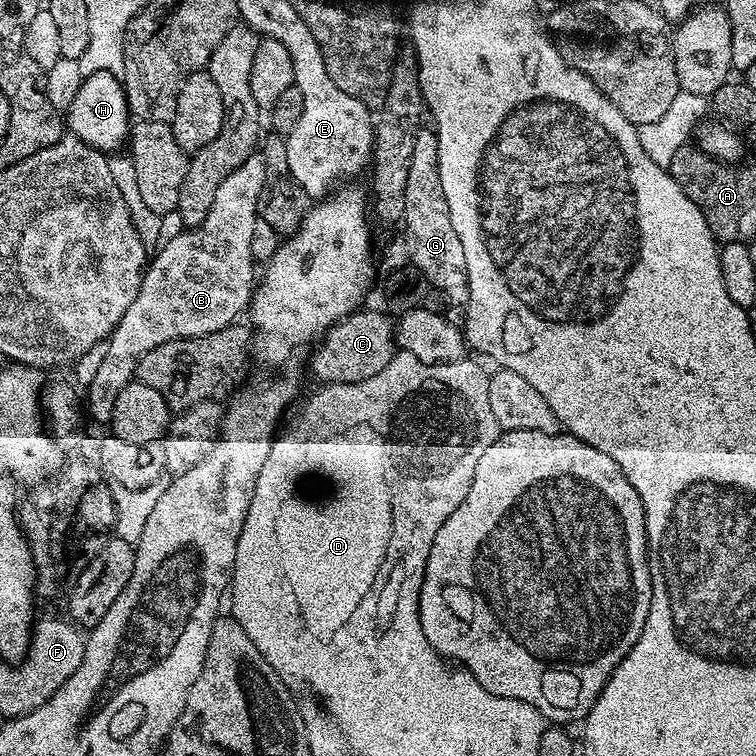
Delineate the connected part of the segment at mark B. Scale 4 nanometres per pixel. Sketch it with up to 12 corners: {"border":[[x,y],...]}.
{"border":[[246,158],[210,214],[155,249],[88,380],[114,402],[154,346],[241,319],[266,166]]}

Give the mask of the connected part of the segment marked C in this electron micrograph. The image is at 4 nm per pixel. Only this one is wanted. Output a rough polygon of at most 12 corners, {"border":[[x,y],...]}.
{"border":[[357,310],[315,345],[321,385],[382,374],[398,345],[383,311]]}

